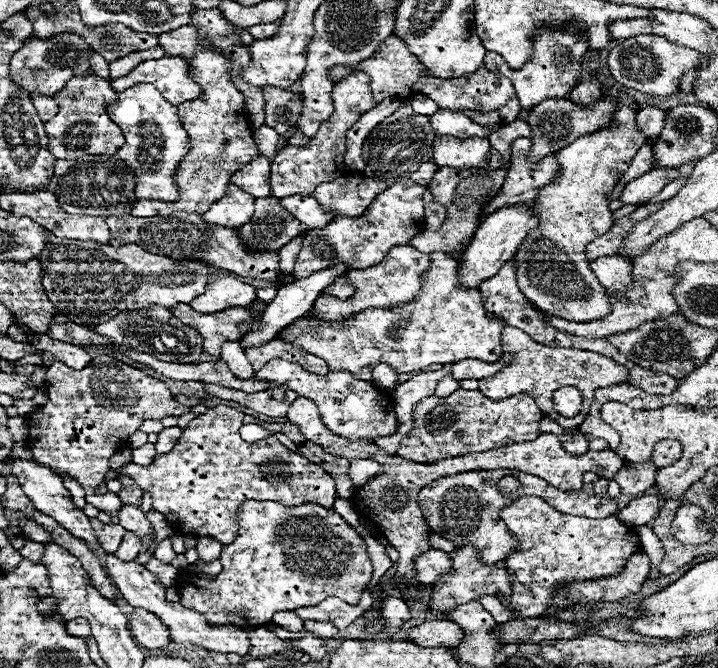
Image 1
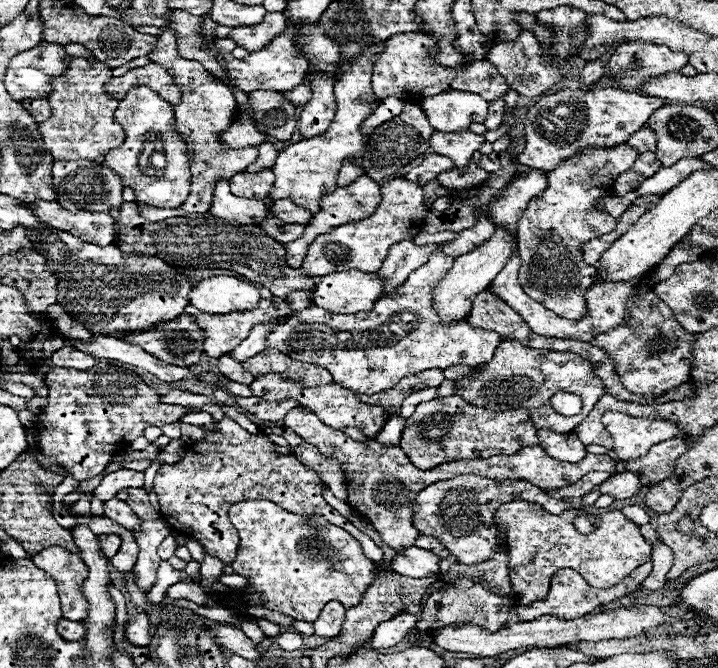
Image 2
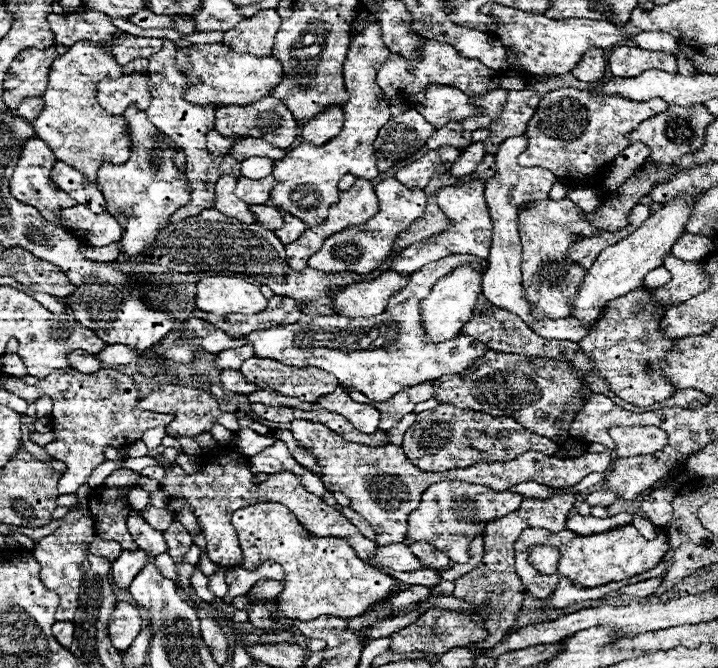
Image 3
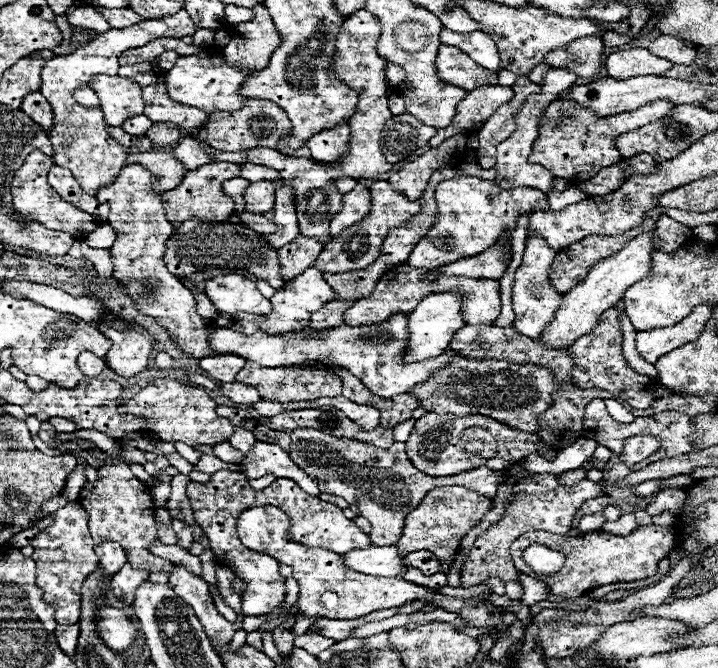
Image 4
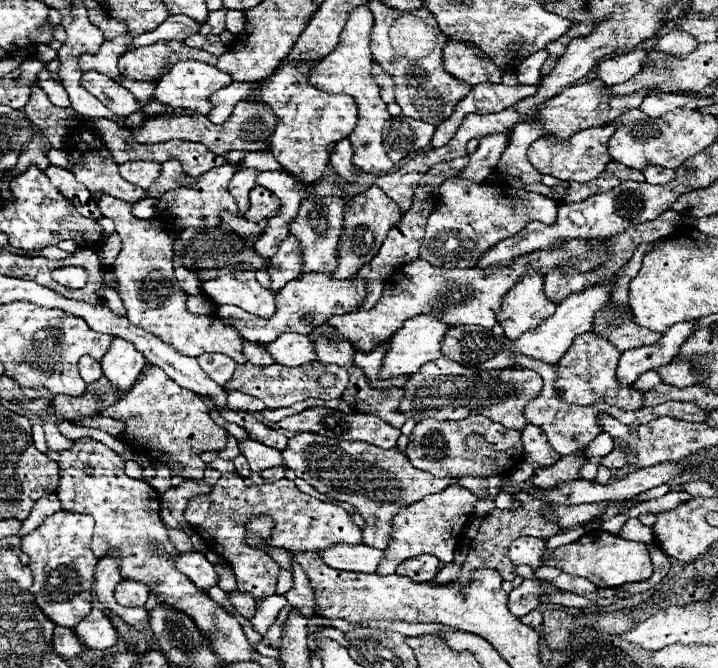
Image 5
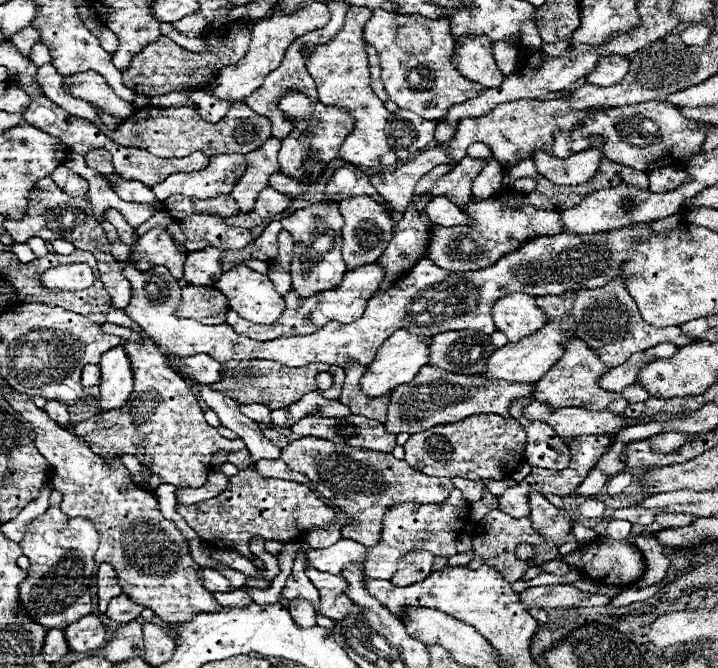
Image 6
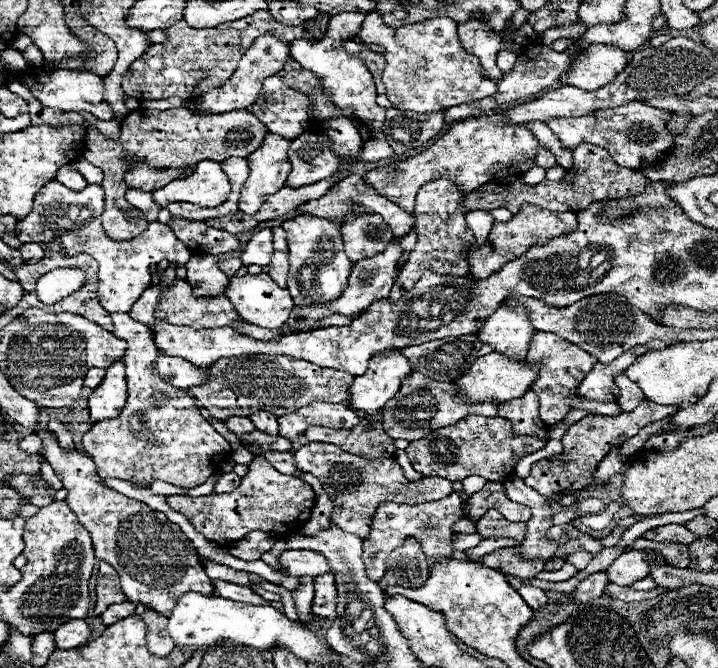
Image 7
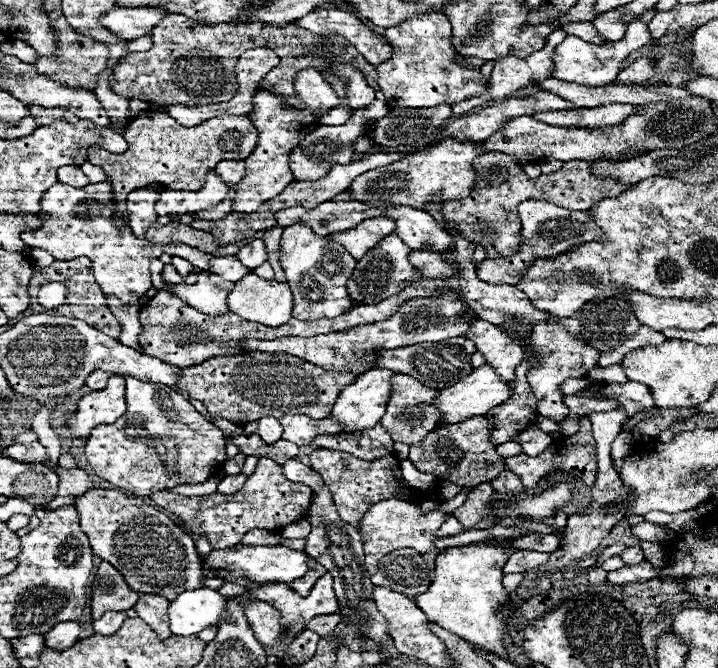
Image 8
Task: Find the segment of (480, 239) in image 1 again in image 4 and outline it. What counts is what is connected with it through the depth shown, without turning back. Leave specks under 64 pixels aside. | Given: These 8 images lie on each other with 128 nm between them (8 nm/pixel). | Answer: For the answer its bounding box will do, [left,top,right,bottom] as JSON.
[406,292,464,362]

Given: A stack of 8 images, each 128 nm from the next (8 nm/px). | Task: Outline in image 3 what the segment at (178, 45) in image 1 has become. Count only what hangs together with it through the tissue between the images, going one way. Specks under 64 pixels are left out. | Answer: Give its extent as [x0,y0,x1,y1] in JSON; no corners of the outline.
[148,40,240,222]

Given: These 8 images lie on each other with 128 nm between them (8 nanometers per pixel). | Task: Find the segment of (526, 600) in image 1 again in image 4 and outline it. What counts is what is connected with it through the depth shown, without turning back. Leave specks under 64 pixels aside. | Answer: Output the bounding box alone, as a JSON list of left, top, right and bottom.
[510,524,676,598]

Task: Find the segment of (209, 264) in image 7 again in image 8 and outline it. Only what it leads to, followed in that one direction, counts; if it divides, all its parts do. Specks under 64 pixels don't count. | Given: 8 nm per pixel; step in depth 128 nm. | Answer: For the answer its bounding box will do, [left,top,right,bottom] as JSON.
[172,270,232,314]

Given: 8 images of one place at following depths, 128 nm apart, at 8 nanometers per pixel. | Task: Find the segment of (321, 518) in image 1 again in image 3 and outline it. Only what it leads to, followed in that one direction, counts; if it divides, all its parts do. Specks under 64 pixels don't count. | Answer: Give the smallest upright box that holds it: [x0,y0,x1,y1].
[232,502,400,622]

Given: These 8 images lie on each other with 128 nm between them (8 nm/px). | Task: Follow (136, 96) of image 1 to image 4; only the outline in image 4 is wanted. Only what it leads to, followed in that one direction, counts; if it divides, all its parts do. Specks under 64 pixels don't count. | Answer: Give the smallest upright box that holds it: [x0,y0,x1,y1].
[96,114,216,358]

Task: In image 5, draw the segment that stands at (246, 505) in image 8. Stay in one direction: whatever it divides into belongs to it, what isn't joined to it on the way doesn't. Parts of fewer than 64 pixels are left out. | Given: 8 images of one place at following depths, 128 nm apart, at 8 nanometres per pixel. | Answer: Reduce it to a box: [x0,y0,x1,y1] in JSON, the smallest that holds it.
[186,476,362,602]

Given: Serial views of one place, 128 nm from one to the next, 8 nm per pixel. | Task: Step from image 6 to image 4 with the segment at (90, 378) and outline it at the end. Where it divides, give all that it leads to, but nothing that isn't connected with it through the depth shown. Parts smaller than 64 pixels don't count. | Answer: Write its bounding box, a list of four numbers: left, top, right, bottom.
[78,352,106,378]

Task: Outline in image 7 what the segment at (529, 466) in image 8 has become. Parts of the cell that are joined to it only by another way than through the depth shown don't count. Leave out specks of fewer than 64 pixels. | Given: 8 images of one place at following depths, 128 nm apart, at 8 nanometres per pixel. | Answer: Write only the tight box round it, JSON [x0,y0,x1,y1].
[524,402,682,496]

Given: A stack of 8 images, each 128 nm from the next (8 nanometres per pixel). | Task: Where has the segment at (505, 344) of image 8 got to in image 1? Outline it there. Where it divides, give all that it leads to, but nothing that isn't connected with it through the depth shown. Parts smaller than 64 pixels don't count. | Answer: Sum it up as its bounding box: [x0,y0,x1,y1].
[516,86,646,322]

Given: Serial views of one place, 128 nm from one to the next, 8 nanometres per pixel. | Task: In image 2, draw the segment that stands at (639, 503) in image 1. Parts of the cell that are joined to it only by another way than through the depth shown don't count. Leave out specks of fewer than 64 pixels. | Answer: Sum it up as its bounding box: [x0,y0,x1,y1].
[622,506,650,526]

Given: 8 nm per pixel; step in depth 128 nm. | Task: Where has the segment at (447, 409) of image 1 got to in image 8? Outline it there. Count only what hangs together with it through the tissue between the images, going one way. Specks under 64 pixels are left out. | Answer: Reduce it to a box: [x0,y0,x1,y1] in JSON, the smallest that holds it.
[410,416,552,486]

